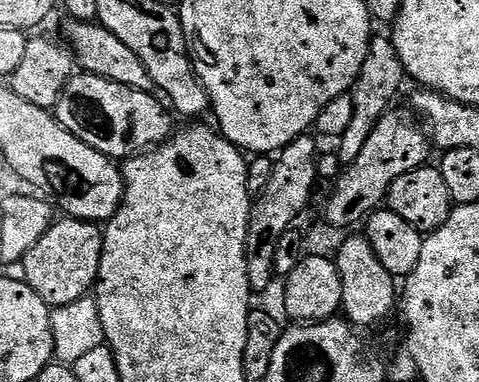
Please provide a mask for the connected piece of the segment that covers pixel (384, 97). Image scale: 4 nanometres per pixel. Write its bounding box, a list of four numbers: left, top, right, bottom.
[337,35,405,165]

